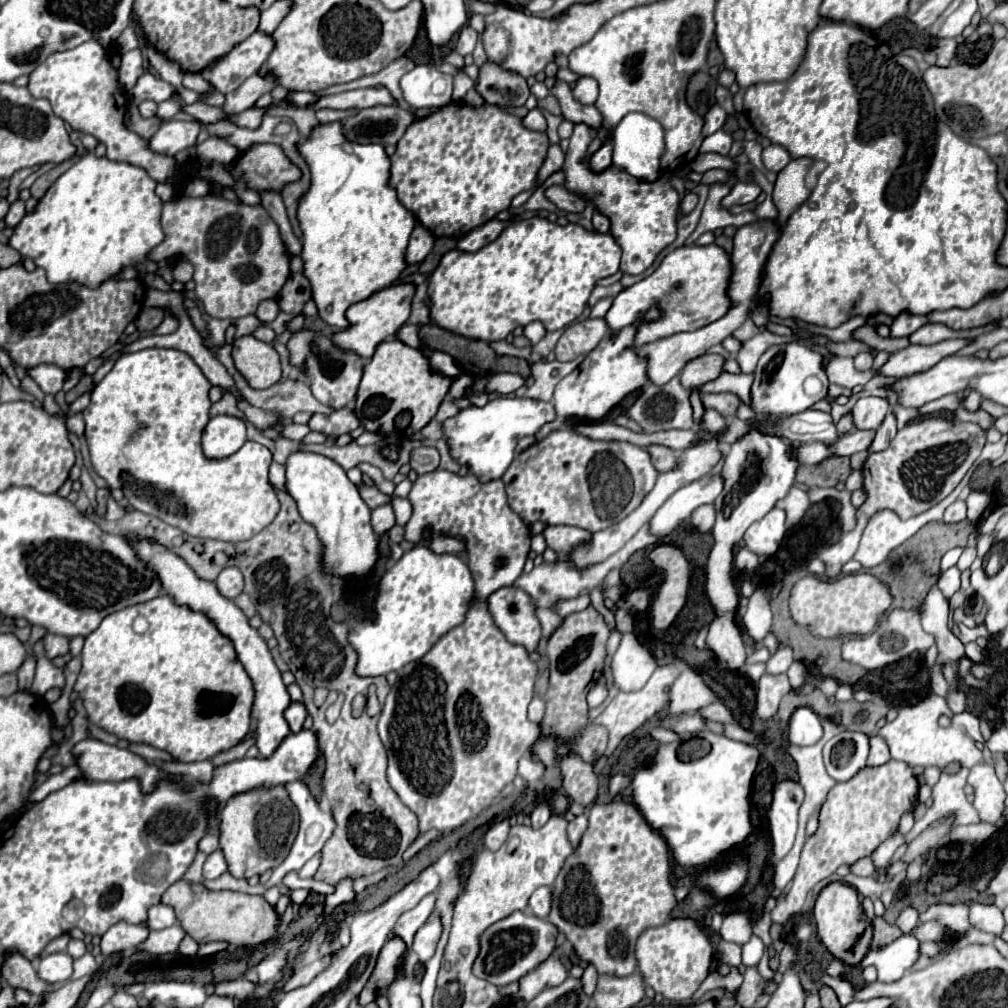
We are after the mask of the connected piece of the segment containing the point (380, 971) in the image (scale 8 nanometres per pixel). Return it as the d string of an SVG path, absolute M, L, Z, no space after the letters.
M387 936L387 942L383 944L379 952L379 960L375 964L375 972L371 974L369 982L359 994L359 1004L371 1004L377 1000L379 992L385 992L399 976L407 972L407 960L409 960L409 946L403 942L401 936Z

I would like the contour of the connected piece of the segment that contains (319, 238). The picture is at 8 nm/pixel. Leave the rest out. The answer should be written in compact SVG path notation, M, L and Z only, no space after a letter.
M333 122L317 126L311 136L303 144L299 144L299 152L311 168L311 188L301 198L297 210L297 218L303 230L303 274L311 282L319 318L329 326L343 330L347 328L345 312L351 304L357 304L377 290L391 286L407 268L405 252L409 236L415 228L415 216L407 208L403 208L403 204L397 200L395 190L387 186L389 156L385 154L381 144L357 144L353 146L353 152L345 152L341 124Z

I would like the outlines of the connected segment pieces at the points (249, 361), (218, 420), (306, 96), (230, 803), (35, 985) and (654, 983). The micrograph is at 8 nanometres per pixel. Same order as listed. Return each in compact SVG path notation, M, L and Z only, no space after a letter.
M253 336L233 342L233 360L251 388L271 388L281 380L281 362L275 348Z
M227 414L213 416L207 422L207 426L203 430L203 438L201 438L203 454L207 458L225 458L225 456L231 456L245 442L247 442L245 422L241 418L227 416Z
M291 92L291 94L287 96L287 100L289 100L295 108L305 108L307 104L315 102L317 96L315 96L313 92Z
M285 786L255 788L255 792L241 792L239 796L231 796L231 800L227 800L221 812L221 836L219 836L221 850L229 864L229 872L237 878L251 878L255 874L263 874L265 870L279 866L289 854L289 848L297 836L297 828L299 828L299 812L295 804L291 804Z
M9 952L7 960L3 960L3 978L13 988L23 988L33 994L49 992L51 986L43 980L39 980L33 962L29 962L25 956L19 956L19 952Z
M673 918L663 926L647 928L635 948L635 958L639 964L639 972L643 980L657 992L663 994L663 998L681 1002L695 994L699 984L709 974L713 948L709 942L709 936L703 928L697 926L693 918Z

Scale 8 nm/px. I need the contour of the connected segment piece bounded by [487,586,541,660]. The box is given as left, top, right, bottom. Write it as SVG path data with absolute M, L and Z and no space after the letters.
M499 588L487 598L487 608L507 640L523 644L531 660L539 660L535 648L541 638L541 624L535 616L535 602L519 588Z

